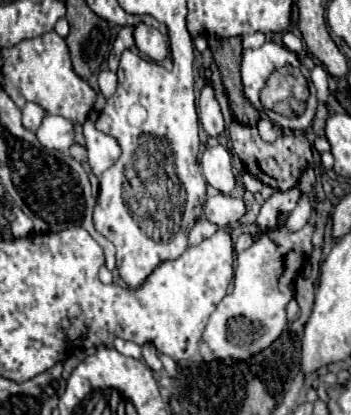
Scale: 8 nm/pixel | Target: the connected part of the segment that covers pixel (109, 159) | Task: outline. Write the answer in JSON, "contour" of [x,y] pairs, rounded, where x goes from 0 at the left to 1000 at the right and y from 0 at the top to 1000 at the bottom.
{"contour":[[[248,292],[236,301],[236,320],[248,335],[254,398],[259,398],[265,417],[282,427],[299,407],[311,407],[333,388],[333,378],[345,373],[345,359],[339,359],[333,340],[322,340],[322,330],[276,316],[259,292]]]}

